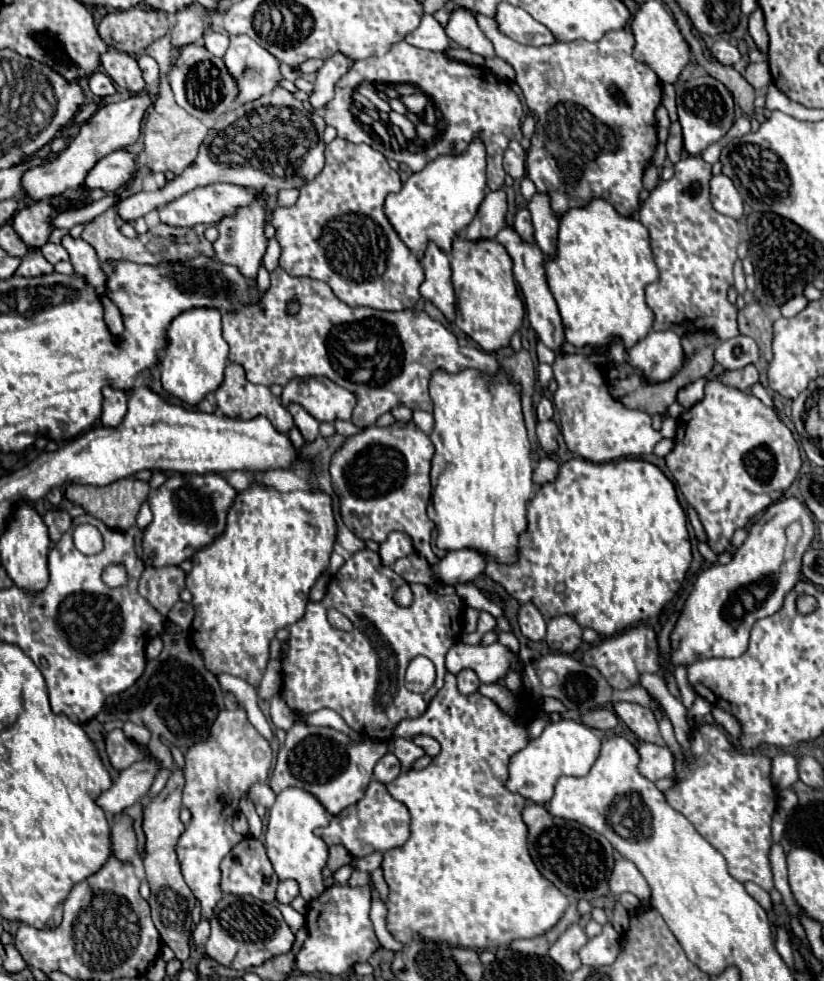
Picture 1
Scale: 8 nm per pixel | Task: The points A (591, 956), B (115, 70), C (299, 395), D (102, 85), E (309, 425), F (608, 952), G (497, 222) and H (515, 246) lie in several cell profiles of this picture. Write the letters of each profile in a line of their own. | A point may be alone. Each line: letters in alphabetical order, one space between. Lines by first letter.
A F
B
C
D
E
G
H

